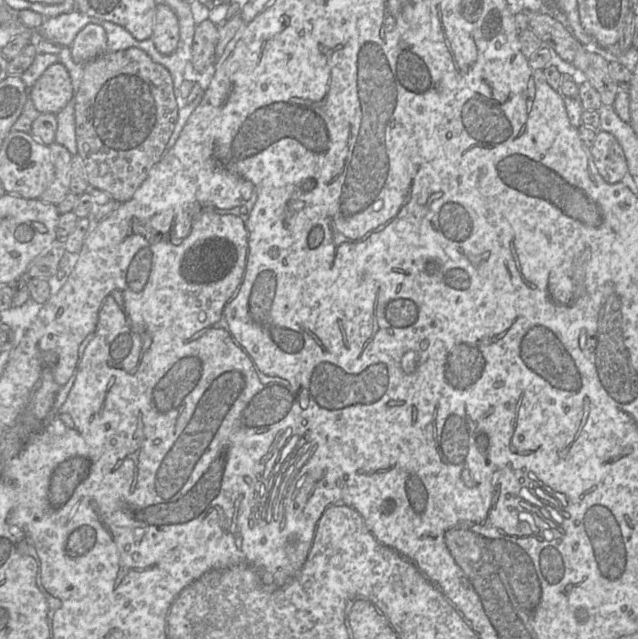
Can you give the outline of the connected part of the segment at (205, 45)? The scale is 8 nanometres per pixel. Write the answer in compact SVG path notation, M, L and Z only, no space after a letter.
M209 19L196 25L190 61L195 71L204 72L214 61L218 39L219 27Z

